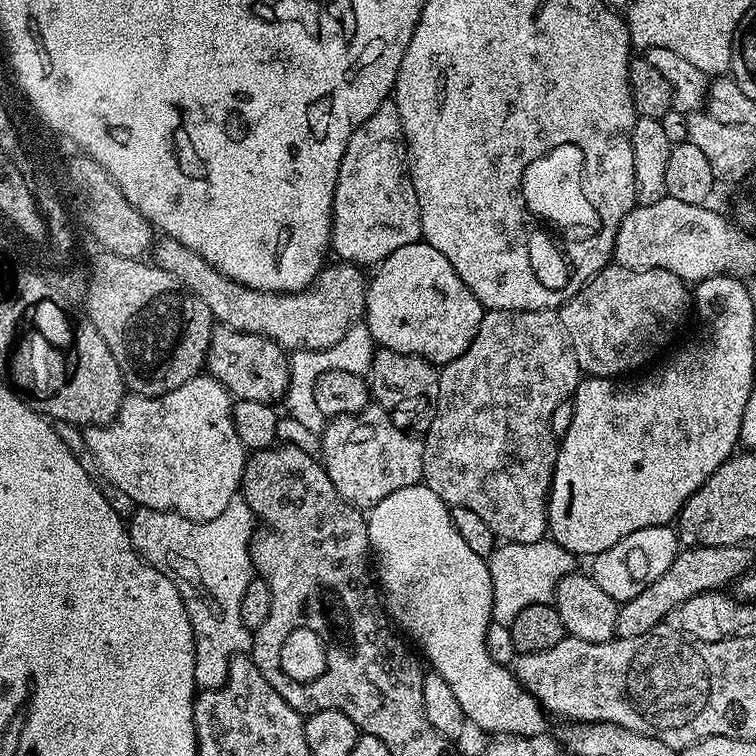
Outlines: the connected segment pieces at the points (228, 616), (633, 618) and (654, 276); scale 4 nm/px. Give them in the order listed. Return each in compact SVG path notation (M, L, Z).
M237 498L222 510L222 514L213 520L191 520L179 516L176 512L163 512L153 508L137 507L133 511L126 527L128 537L132 539L136 552L154 570L166 574L178 590L194 630L194 678L197 689L221 688L228 677L228 667L233 656L239 656L249 647L250 630L242 626L242 594L246 586L254 579L252 566L252 537L254 535L254 517L243 498Z
M731 544L730 546L714 546L713 548L684 548L675 553L670 562L670 570L658 578L658 582L650 582L638 598L630 598L620 604L616 636L619 638L638 638L638 634L655 632L665 623L670 614L686 598L694 598L703 592L714 592L727 589L727 584L739 581L740 577L753 567L751 547Z
M609 263L608 267L599 269L595 274L584 283L577 292L571 293L568 299L560 305L558 309L560 321L570 338L570 346L574 346L574 358L578 358L578 366L581 373L588 376L602 376L605 378L624 378L627 372L632 372L635 368L643 366L647 360L652 360L660 352L663 344L668 344L676 336L676 331L684 324L684 319L690 316L690 288L678 274L670 274L670 270L634 270L633 268L624 268L618 263Z

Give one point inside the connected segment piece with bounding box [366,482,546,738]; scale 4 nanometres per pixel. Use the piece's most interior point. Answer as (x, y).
(434, 588)

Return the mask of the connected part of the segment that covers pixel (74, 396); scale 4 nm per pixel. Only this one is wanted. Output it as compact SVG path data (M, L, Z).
M87 316L80 322L80 338L74 338L74 346L60 346L66 354L68 366L64 366L64 376L72 386L58 386L54 392L54 398L44 400L40 404L40 396L46 396L44 392L38 394L38 413L52 422L61 424L74 424L77 426L91 426L93 424L108 424L118 414L122 406L126 389L122 370L118 370L118 362L114 362L114 354L110 354L110 346L102 342L102 334L90 322Z

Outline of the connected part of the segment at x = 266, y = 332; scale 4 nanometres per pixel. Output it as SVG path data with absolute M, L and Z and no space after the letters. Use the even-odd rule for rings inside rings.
M164 236L161 241L154 248L155 263L159 268L178 278L184 288L198 294L198 298L206 302L217 325L232 328L235 332L264 336L285 350L305 348L308 352L320 354L325 348L334 346L334 342L338 342L342 334L346 334L346 330L350 330L350 326L363 317L368 286L366 276L360 273L363 271L357 265L329 263L320 269L316 283L301 292L263 292L226 278L226 274L194 254L190 246L182 246L182 242L169 236Z

